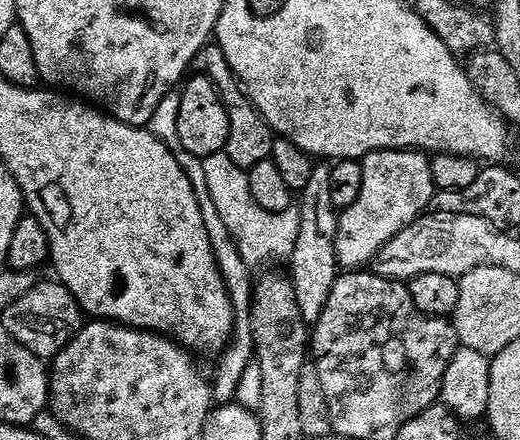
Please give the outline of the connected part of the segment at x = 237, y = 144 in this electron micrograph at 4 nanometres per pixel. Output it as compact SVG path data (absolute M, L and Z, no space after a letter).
M215 42L206 44L201 51L199 64L202 64L204 75L209 77L209 81L219 90L223 102L227 106L227 114L231 122L231 130L227 138L227 146L224 152L235 164L246 170L259 166L259 162L270 159L273 154L273 142L275 133L265 121L264 116L257 111L257 107L249 101L245 95L244 87L236 74L231 70L223 50Z

